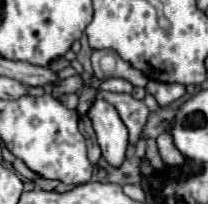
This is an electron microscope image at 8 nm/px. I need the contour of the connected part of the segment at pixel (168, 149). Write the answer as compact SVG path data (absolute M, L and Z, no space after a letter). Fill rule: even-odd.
M170 124L156 140L158 152L163 163L170 167L179 166L185 160L184 156L174 146L173 139L169 131L172 126L173 124Z

